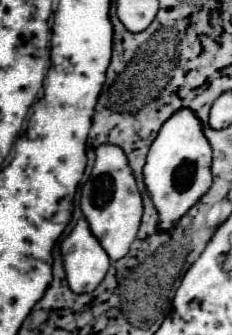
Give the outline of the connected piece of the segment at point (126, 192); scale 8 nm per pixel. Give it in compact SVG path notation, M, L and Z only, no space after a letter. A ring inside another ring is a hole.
M103 144L95 150L95 154L95 166L91 178L81 188L79 206L101 248L111 260L119 260L129 252L129 246L137 236L143 214L143 202L137 182L131 176L131 168L127 168L127 158L123 156L123 152L119 152L119 148L111 144Z

